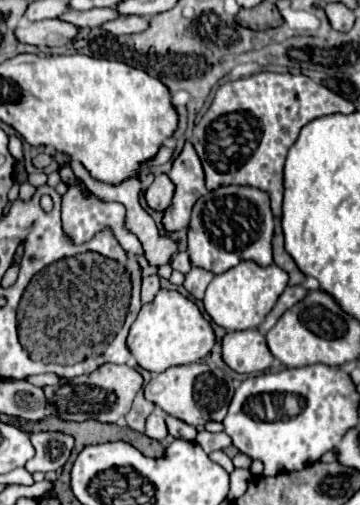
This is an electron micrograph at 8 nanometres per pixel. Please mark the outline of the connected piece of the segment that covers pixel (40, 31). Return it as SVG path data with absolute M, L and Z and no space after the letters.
M52 18L52 20L40 20L40 22L30 22L30 26L18 26L16 36L24 44L34 44L40 48L52 48L52 46L66 46L78 36L80 28Z

